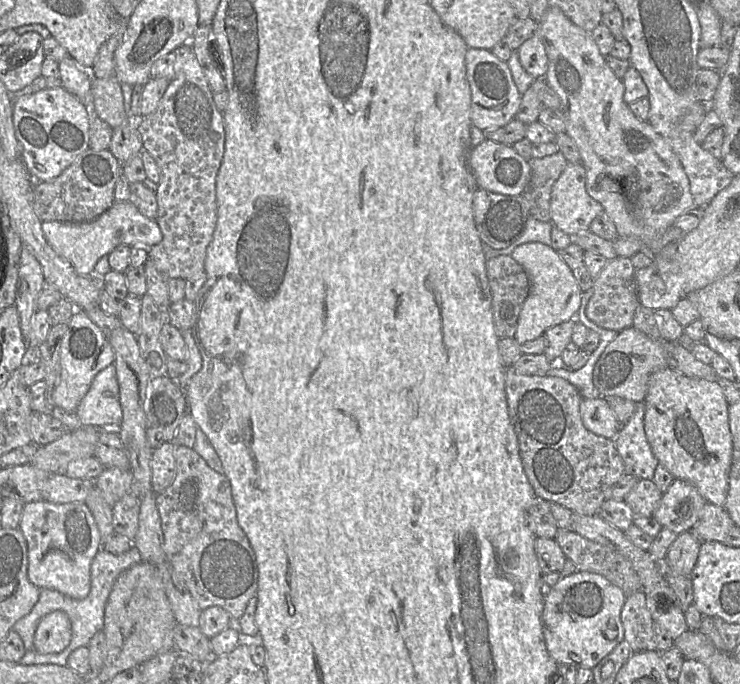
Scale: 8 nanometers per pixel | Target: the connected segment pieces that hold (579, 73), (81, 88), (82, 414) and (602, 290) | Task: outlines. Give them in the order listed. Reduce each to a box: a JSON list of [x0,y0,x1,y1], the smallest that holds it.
[[535,6,699,241],[59,57,91,107],[52,365,123,431],[585,256,640,332]]

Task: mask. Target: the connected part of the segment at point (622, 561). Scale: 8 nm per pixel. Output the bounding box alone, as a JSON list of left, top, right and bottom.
[554,529,642,597]

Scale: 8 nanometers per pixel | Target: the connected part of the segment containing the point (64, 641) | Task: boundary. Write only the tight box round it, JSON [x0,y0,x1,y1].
[34,610,72,654]

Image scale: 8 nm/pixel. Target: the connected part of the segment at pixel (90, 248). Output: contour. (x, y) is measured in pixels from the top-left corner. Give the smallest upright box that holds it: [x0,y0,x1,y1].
[42,201,163,275]

